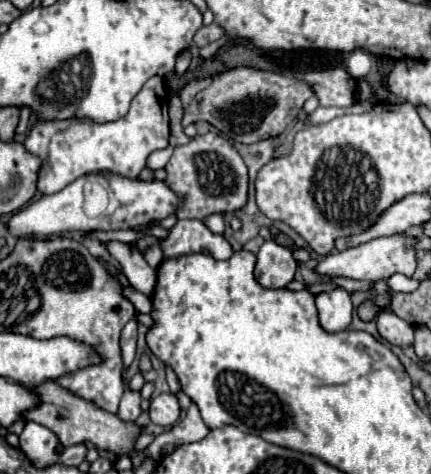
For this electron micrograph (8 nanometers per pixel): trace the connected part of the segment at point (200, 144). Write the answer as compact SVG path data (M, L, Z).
M208 132L204 136L194 136L184 146L176 146L164 170L164 184L170 186L180 198L174 212L176 218L206 218L212 214L236 212L246 206L248 168L236 146L218 134Z

